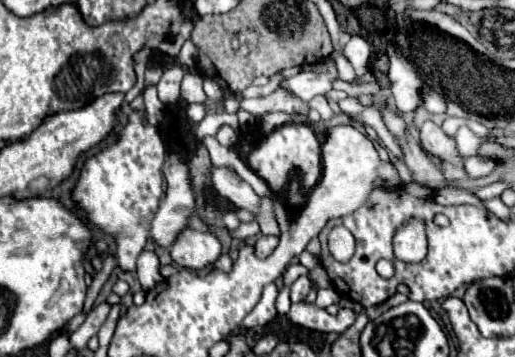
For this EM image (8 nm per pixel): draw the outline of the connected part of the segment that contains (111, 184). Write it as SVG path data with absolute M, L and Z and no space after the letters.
M135 98L131 106L135 112L127 118L121 140L85 162L73 190L73 200L87 210L89 220L103 232L115 236L118 266L123 270L136 269L137 258L149 238L149 220L153 220L153 212L157 212L163 194L161 166L166 153L158 129L141 124L141 114L145 114L143 98Z

